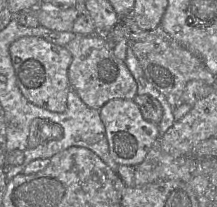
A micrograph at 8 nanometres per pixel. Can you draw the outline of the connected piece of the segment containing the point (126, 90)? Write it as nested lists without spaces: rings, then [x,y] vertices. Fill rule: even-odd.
[[[105,34],[76,35],[65,47],[72,54],[69,66],[69,82],[82,101],[93,109],[100,110],[109,100],[130,99],[137,95],[137,83],[125,61],[112,52]]]

